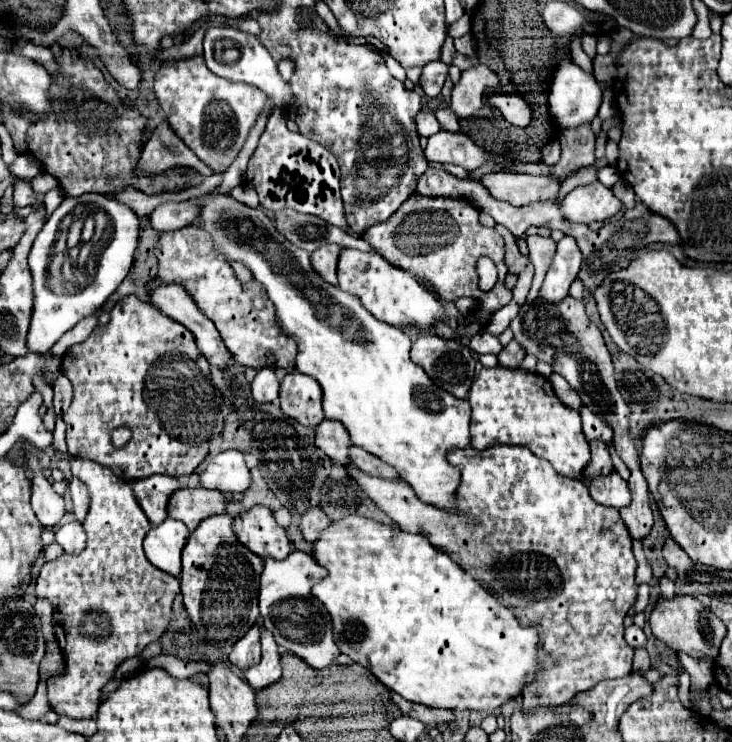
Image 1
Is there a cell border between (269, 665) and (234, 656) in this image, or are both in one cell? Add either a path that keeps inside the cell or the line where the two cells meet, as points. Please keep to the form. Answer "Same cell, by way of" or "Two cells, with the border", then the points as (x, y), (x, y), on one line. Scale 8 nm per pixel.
Two cells, with the border (242, 672), (244, 670), (247, 670), (249, 667), (256, 665), (261, 660), (262, 645), (260, 642), (260, 628), (262, 626)

